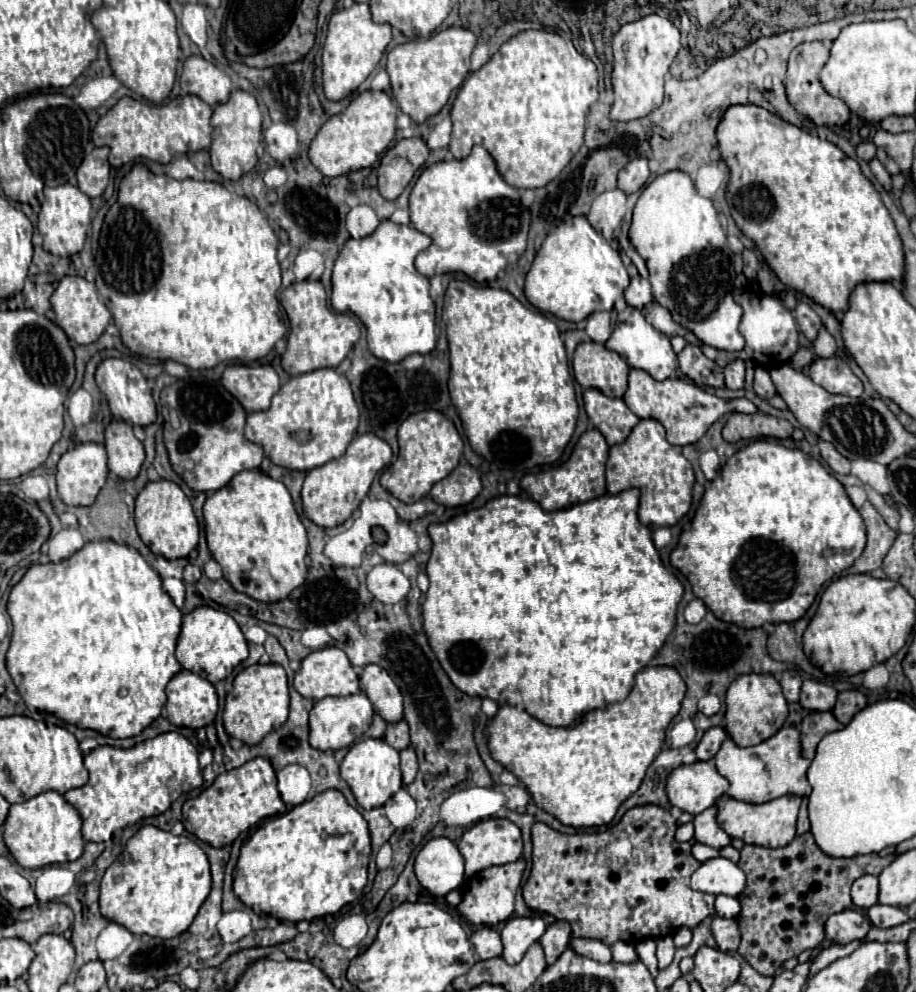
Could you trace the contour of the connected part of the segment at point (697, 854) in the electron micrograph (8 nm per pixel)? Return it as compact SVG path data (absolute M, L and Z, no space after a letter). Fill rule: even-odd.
M694 842L694 846L692 846L692 856L694 856L698 862L706 862L706 860L710 860L710 858L716 858L716 856L718 856L718 850L712 848L712 846Z

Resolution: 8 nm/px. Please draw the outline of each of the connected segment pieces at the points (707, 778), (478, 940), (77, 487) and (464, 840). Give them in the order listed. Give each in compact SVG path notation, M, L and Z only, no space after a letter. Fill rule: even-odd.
M714 760L682 764L666 778L666 794L672 806L700 814L710 808L718 796L726 794L728 780L718 774Z
M480 928L470 936L470 942L476 948L476 954L480 956L480 960L488 960L488 958L496 958L502 954L502 940L500 934L492 928Z
M96 442L76 444L72 450L62 454L62 458L58 460L58 472L56 472L58 496L68 506L90 506L90 504L94 504L100 488L104 486L106 474L108 474L108 466L106 466L104 446L96 444Z
M506 818L482 820L462 834L458 850L466 860L466 876L494 864L510 864L522 854L520 828Z

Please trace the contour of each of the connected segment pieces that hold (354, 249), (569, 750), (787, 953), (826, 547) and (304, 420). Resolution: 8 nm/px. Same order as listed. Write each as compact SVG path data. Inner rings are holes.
M382 220L370 236L346 240L336 258L330 305L336 312L346 312L346 308L354 312L368 330L368 348L376 358L400 362L410 354L428 354L436 346L434 302L428 294L428 278L414 268L414 258L430 242L430 236L412 226Z
M646 666L636 674L634 688L626 700L588 712L584 720L576 726L568 726L568 728L546 726L536 718L532 718L522 708L500 706L496 716L490 718L486 726L488 750L498 764L510 770L526 786L534 804L546 810L548 814L552 814L554 818L558 818L562 824L574 828L610 824L620 804L640 788L648 766L662 748L668 724L680 710L684 692L686 692L686 684L674 668Z
M810 832L794 836L784 848L744 844L738 860L738 866L746 874L746 888L738 896L742 904L738 916L742 942L738 952L760 974L774 976L784 960L816 948L824 940L828 916L852 908L850 886L856 878L862 874L878 876L894 858L896 854L832 858L818 848Z
M754 440L746 448L738 450L732 458L728 458L724 468L710 482L710 486L706 488L706 492L704 492L704 496L700 500L700 506L698 506L694 518L692 518L690 528L686 532L682 532L682 536L678 540L678 546L670 554L670 564L674 568L678 568L688 578L688 582L692 584L694 596L700 598L712 610L712 614L718 620L732 622L732 624L738 624L742 628L760 628L766 622L780 624L780 622L796 622L796 620L800 620L806 614L806 610L812 606L812 602L814 602L818 590L822 588L822 584L832 580L834 576L838 576L842 570L850 568L854 564L854 560L862 554L864 546L866 546L866 528L862 524L860 512L850 502L848 494L844 492L844 486L818 460L814 460L808 454L804 454L802 450L786 448L780 442Z
M320 368L320 370L308 372L308 374L300 374L300 376L290 378L290 382L286 382L280 388L280 392L272 398L270 410L248 414L244 436L250 442L264 448L264 454L274 464L290 468L290 470L304 470L306 472L306 470L326 464L332 458L342 456L346 452L348 444L352 442L356 428L358 428L358 406L354 402L348 378L340 372L336 372L334 368ZM302 434L308 434L308 438L300 440Z

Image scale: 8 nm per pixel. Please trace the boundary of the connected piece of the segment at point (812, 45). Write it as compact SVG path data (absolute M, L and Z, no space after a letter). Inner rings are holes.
M818 40L796 46L788 60L788 72L786 72L786 82L784 82L786 96L788 96L788 102L796 108L796 112L806 116L808 120L812 120L816 126L842 126L848 122L850 110L846 108L846 104L840 98L830 96L818 80L818 74L820 74L824 62L828 60L828 54L830 54L828 44L818 42Z

